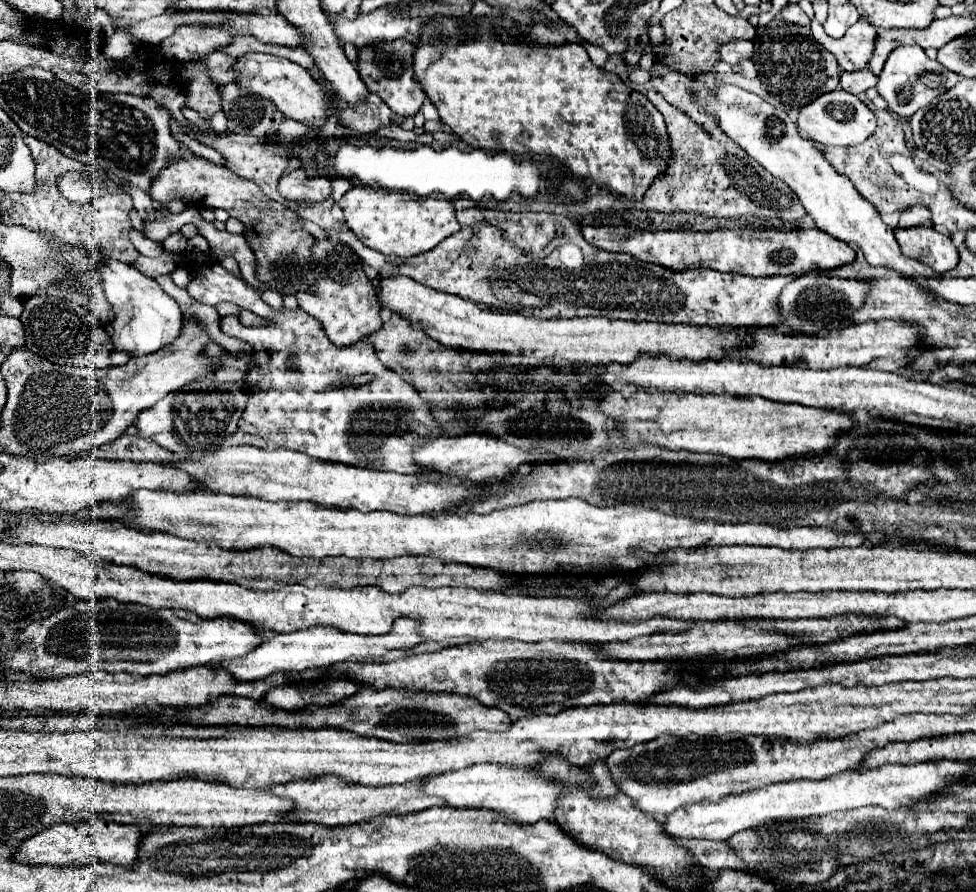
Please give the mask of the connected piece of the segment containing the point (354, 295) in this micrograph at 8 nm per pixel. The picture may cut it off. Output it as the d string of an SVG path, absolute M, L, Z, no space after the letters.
M317 240L313 246L313 258L317 260L315 270L319 274L319 282L315 286L317 290L313 294L297 294L299 306L321 322L327 338L335 346L351 346L377 332L383 326L377 292L365 276L355 252L333 240Z

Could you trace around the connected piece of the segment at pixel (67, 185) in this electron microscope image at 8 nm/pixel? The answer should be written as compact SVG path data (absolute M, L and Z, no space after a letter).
M67 172L59 180L57 186L59 186L59 192L63 192L67 200L77 202L77 204L89 202L93 194L97 192L97 188L93 188L93 184L89 182L87 174L81 174L81 172Z

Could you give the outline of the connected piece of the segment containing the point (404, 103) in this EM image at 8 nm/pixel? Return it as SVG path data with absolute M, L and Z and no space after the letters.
M397 38L397 42L385 42L385 46L371 46L371 50L359 50L357 58L359 76L369 92L375 92L395 114L403 118L415 116L425 102L421 84L413 78L413 52L415 50L405 50L403 38Z

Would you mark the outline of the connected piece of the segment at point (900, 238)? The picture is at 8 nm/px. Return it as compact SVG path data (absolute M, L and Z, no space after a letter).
M917 226L917 228L895 228L895 238L901 246L901 252L909 258L917 258L919 262L927 264L929 268L935 270L935 274L947 274L949 270L953 270L959 264L959 252L955 248L955 244L951 242L949 236L939 234L935 228L927 228L927 226Z

